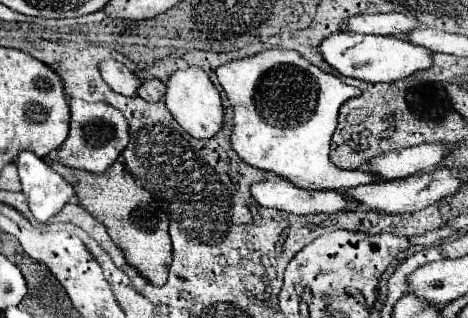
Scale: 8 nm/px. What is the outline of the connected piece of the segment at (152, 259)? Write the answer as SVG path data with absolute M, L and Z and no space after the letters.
M120 157L106 173L94 175L86 173L82 169L66 167L58 161L46 161L56 173L60 173L76 191L80 205L98 221L102 221L108 229L108 235L112 241L122 249L126 263L134 269L138 269L140 275L144 275L152 285L160 287L166 283L168 277L168 265L172 261L172 245L168 235L168 217L162 209L158 209L146 189L136 185L134 177L124 165L124 159Z

